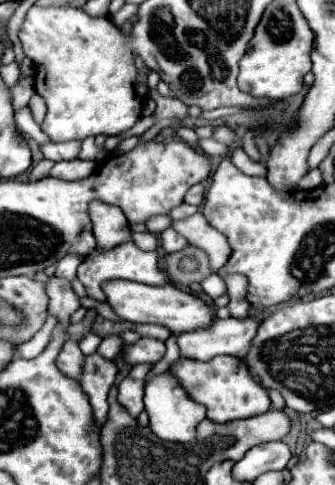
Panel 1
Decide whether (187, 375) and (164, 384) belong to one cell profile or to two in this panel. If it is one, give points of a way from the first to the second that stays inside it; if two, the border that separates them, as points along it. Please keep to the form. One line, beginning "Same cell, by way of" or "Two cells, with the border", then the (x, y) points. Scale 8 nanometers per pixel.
Two cells, with the border (168, 371), (174, 378), (178, 379), (179, 385), (182, 386), (194, 402), (197, 402), (197, 405), (206, 407), (206, 419)

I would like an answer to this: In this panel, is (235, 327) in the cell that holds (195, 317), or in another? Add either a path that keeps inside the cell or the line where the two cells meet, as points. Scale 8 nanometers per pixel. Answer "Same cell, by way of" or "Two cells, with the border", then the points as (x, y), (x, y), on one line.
Two cells, with the border (177, 337), (180, 334), (185, 334), (186, 332), (205, 330), (206, 328), (209, 328), (217, 319)

